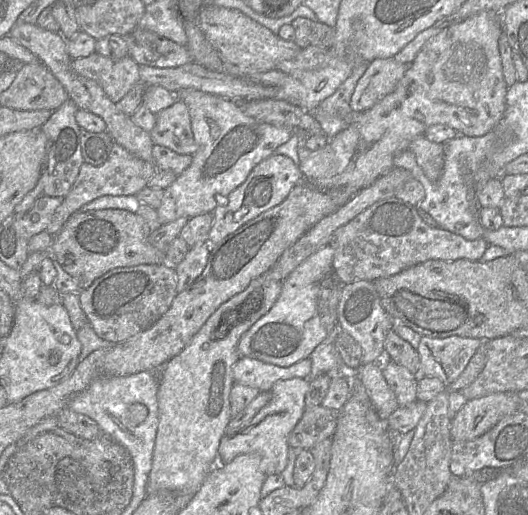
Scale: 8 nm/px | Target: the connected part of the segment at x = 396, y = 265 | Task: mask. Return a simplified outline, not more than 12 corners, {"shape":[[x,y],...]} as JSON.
{"shape":[[379,200],[329,241],[341,285],[427,260],[481,259],[489,243]]}

